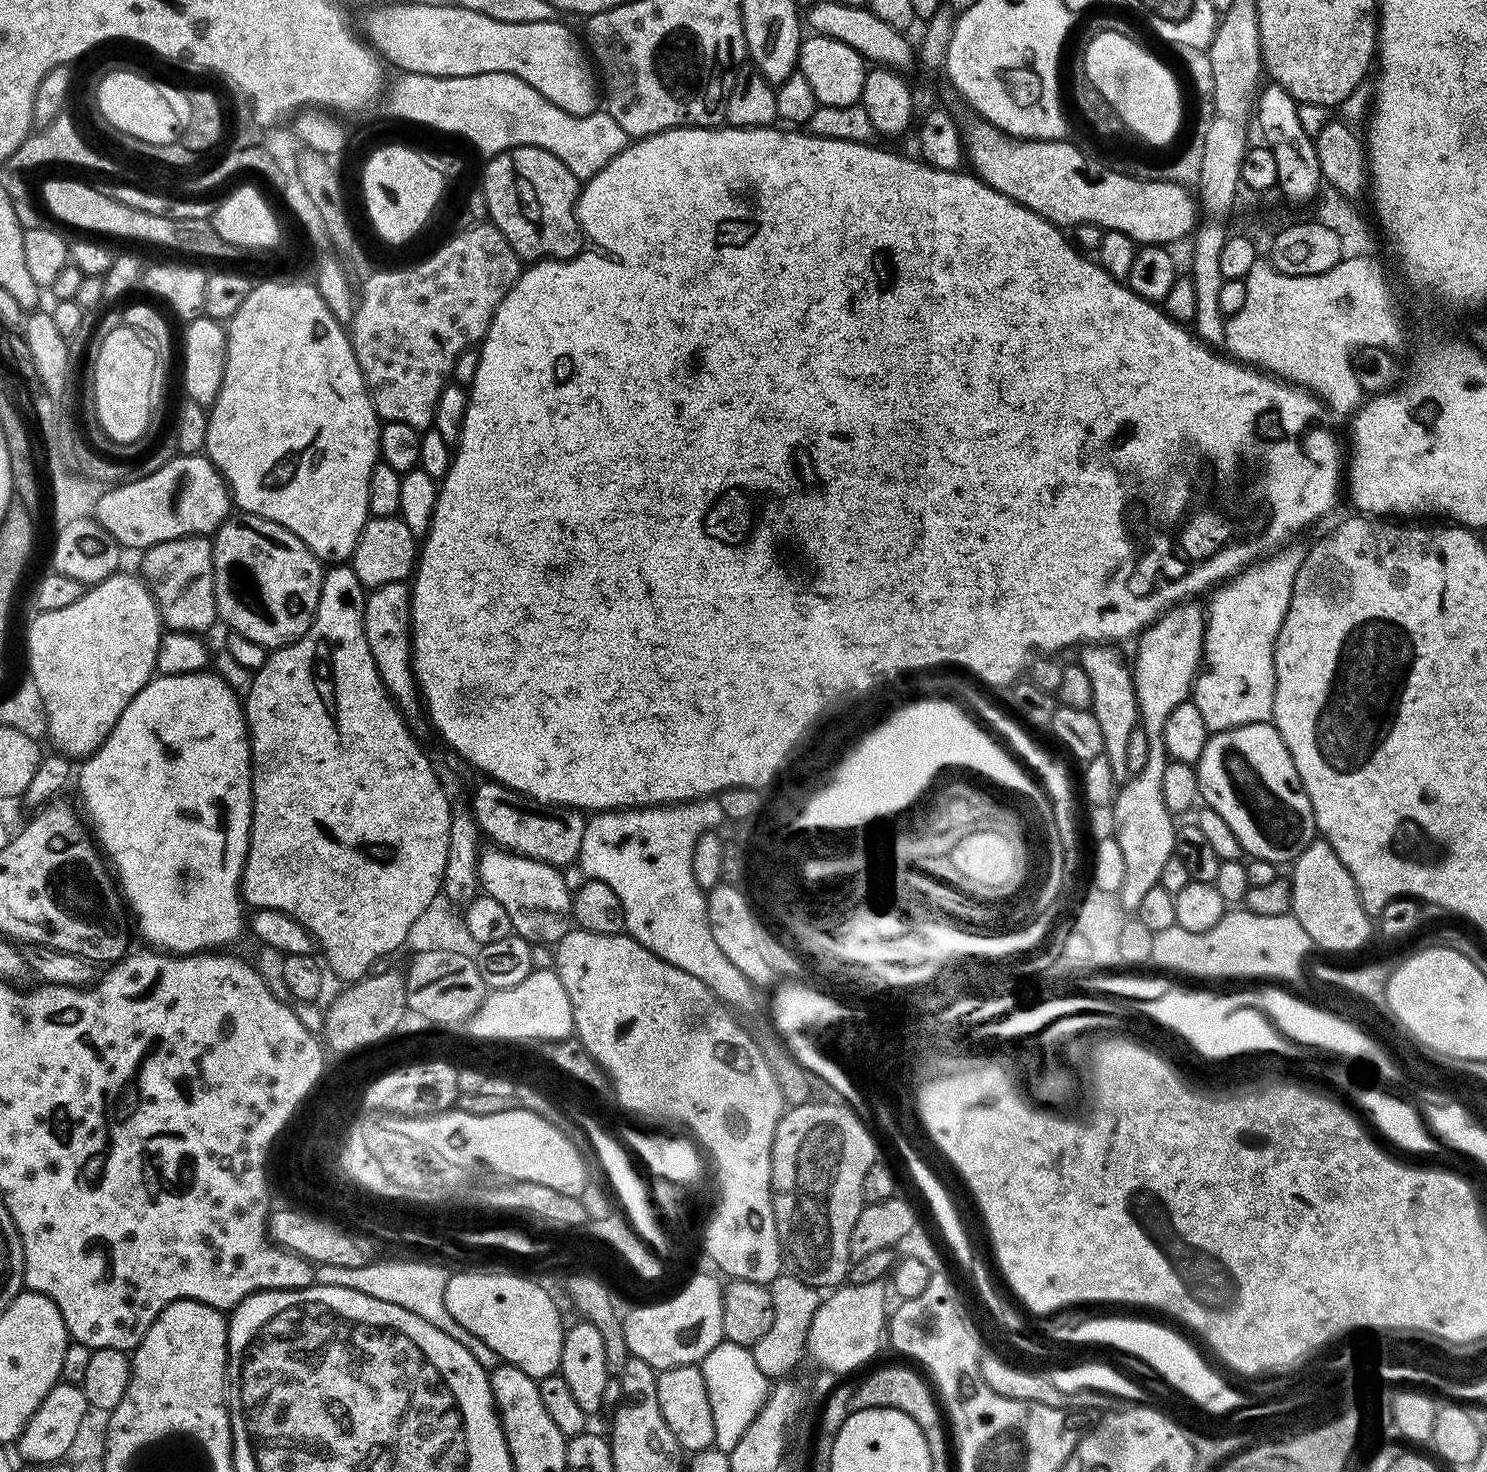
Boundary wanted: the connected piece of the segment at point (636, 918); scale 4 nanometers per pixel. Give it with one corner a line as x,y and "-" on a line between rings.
716,798
689,800
675,806
645,806
642,808
622,808
619,810
597,812
585,823
578,868
581,868
585,872
583,875
587,879
606,882
606,886
610,886
610,890
614,890
614,894
618,894
618,898
622,902
622,910
624,911
624,926
627,934
632,939
639,942
643,948
649,948
658,958
662,958
666,962
670,962
674,966
686,970
686,974
694,974
694,978
698,978
704,983
715,994
717,1000
723,1002
725,1005
733,1006
732,1004
738,1003
739,1000
746,999
748,991
753,991
754,986
751,981
748,981
746,974
742,974
742,970
738,970
738,966
734,966
730,962
730,958
726,958
726,954
722,954
722,950
718,950
718,942
714,942
712,931
708,925
708,902
705,889
700,888
694,882
694,874
692,873
692,855
694,854
694,846
698,842
698,838
704,832
719,829
721,827
719,824
724,824
725,820
722,807
719,806

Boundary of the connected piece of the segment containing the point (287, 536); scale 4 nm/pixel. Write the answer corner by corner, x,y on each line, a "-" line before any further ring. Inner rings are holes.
249,512
229,515
211,537
211,542
214,598
219,623
224,623
225,629
242,634
242,638
250,638
250,642
258,642
258,646
269,650
284,648
302,638
316,617
325,573
322,562
308,549
306,542
302,542
298,534
286,530
286,526
278,526
278,522
270,522

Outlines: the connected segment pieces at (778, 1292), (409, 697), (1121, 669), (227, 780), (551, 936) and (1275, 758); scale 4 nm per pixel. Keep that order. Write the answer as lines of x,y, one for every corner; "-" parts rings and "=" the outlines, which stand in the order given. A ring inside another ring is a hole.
787,1274
775,1276
770,1287
774,1302
774,1322
770,1325
770,1330
766,1330
765,1336
751,1348
750,1355
753,1362
758,1365
758,1370
762,1370
762,1374
767,1376
769,1381
779,1382
791,1377
791,1372
799,1366
800,1359
805,1359
807,1331
810,1330
822,1296
806,1282
=
405,581
390,582
381,588
371,589
364,601
364,629
366,642
370,646
370,654
374,654
374,662
378,666
378,674
382,678
385,688
396,701
405,717
421,715
422,697
418,691
414,661
412,659
412,590
=
1111,643
1085,644
1079,649
1078,663
1090,677
1090,687
1094,689
1094,702
1090,711
1098,718
1098,726
1102,729
1104,743
1103,756
1110,762
1110,770
1114,770
1117,781
1129,779
1126,766
1126,749
1130,742
1130,734
1138,726
1140,707
1136,701
1136,681
1132,678
1132,668
1124,665
1124,660
1115,652
=
215,671
191,672
181,676
157,675
149,680
145,688
138,690
138,694
134,694
126,710
122,710
114,730
110,730
99,748
81,763
84,765
80,768
80,796
92,819
91,831
95,843
102,849
118,881
119,895
128,896
128,908
136,915
136,928
141,938
148,943
145,945
153,949
169,954
224,950
246,932
246,905
240,894
240,879
244,873
252,833
252,746
246,739
247,734
248,725
244,722
241,697
236,696
234,690
=
488,846
479,853
479,887
487,895
502,902
506,914
510,914
512,931
533,946
555,946
573,927
572,896
559,867
519,856
499,846
=
1247,724
1211,733
1194,767
1203,803
1222,814
1249,857
1287,865
1317,839
1308,791
1302,786
1294,758
1275,724

